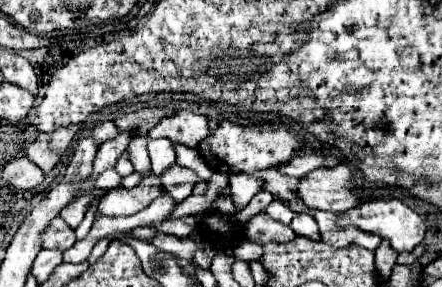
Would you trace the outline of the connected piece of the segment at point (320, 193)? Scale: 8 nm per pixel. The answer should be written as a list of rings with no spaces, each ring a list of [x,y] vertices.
[[[337,164],[333,168],[317,168],[299,178],[297,194],[305,206],[325,212],[343,212],[357,206],[359,200],[353,192],[351,168]]]

